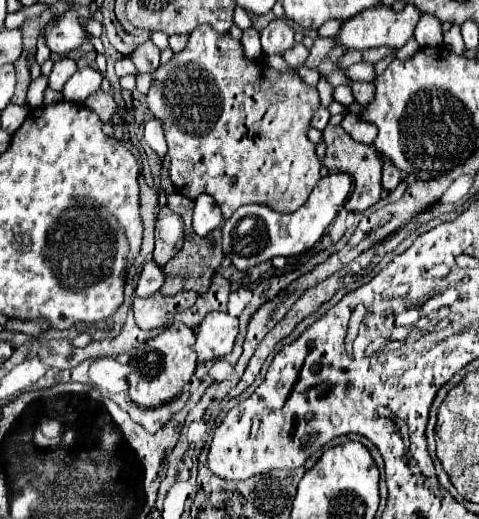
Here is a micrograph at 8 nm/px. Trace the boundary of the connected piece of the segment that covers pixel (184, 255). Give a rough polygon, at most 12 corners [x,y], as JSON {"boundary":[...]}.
{"boundary":[[221,229],[187,235],[163,267],[163,295],[209,291],[223,259]]}

